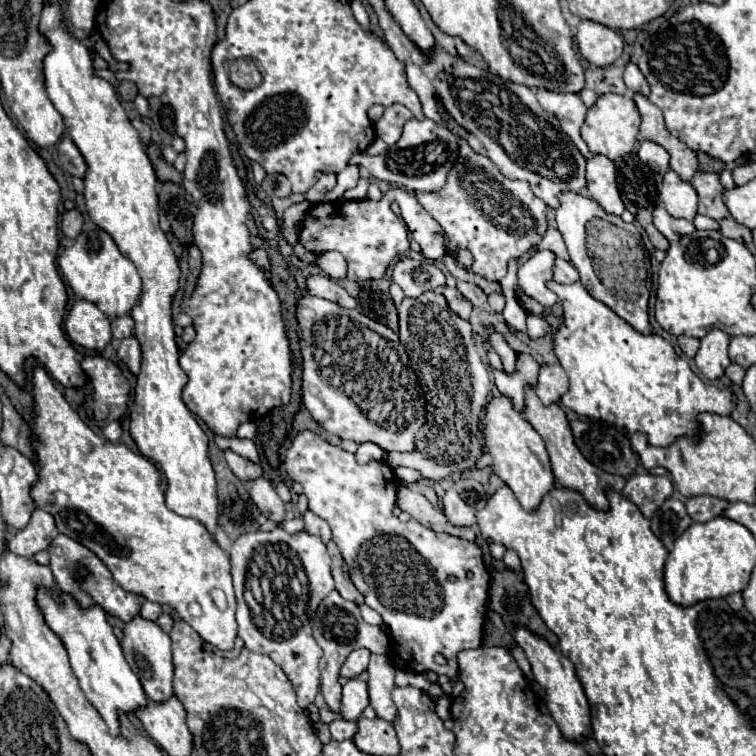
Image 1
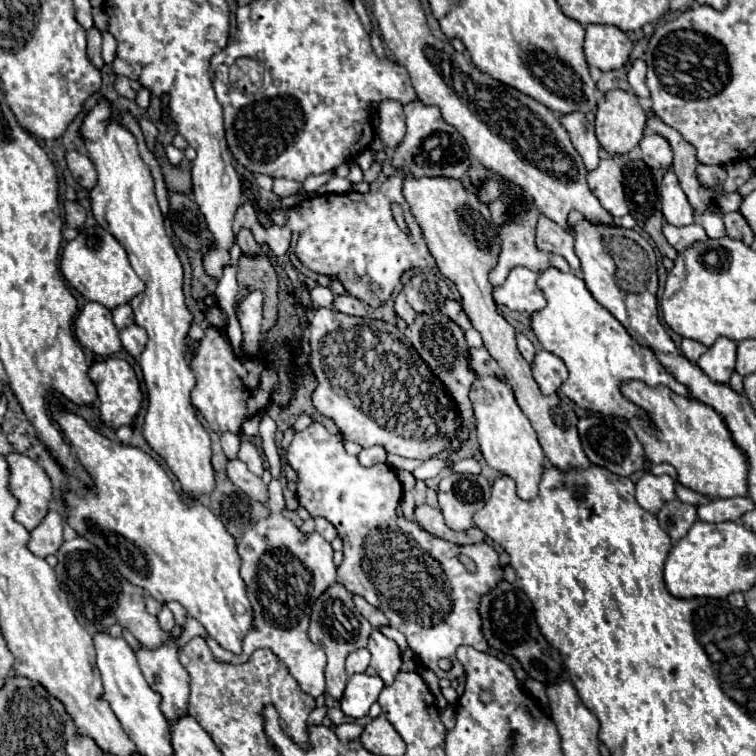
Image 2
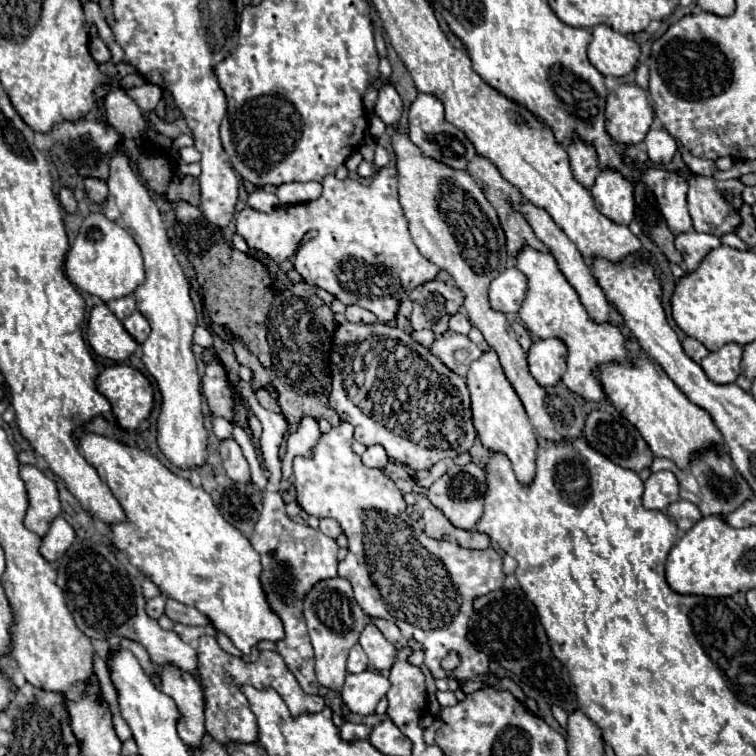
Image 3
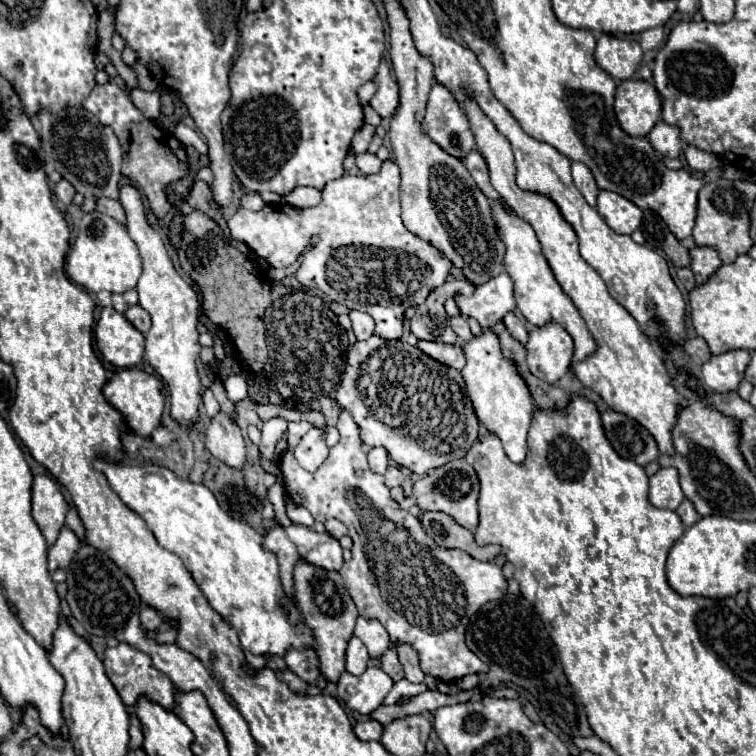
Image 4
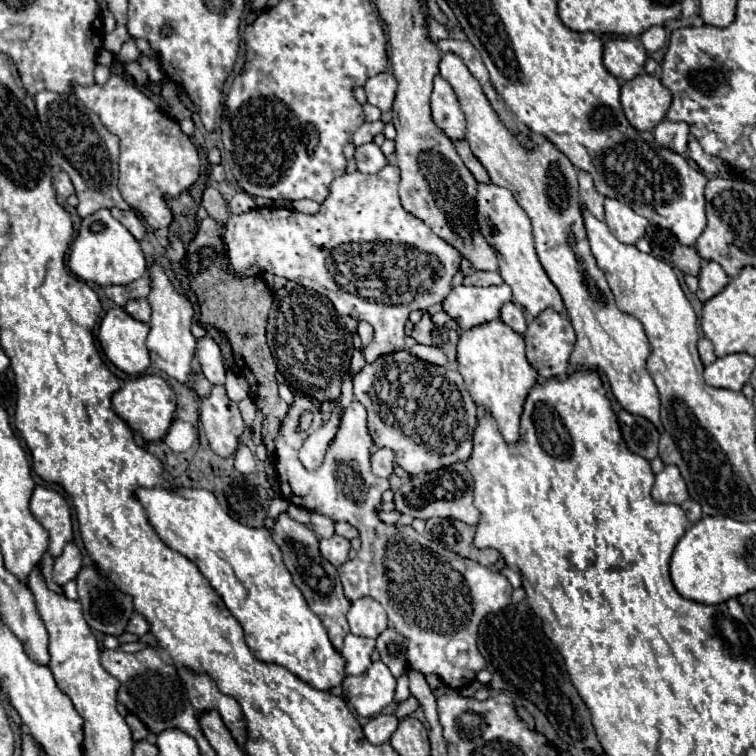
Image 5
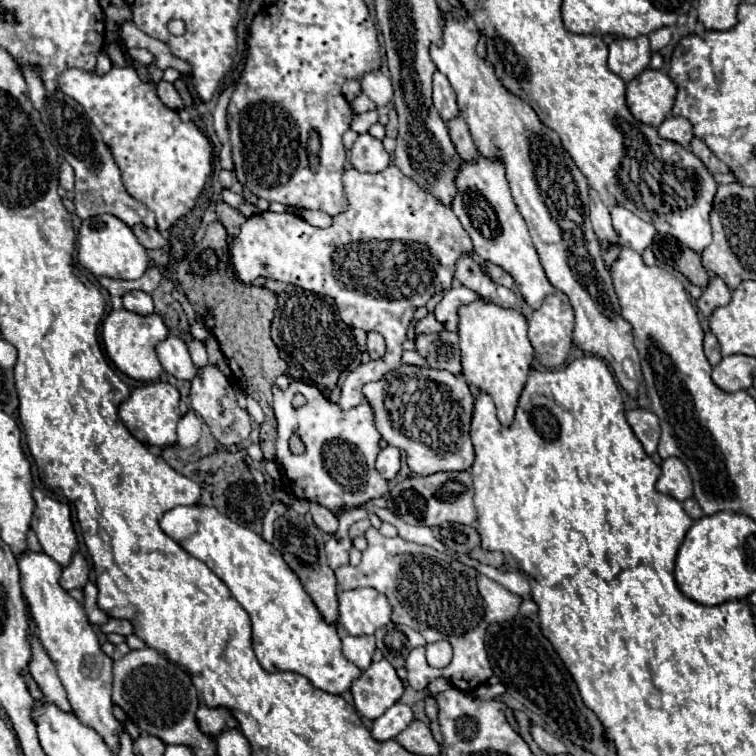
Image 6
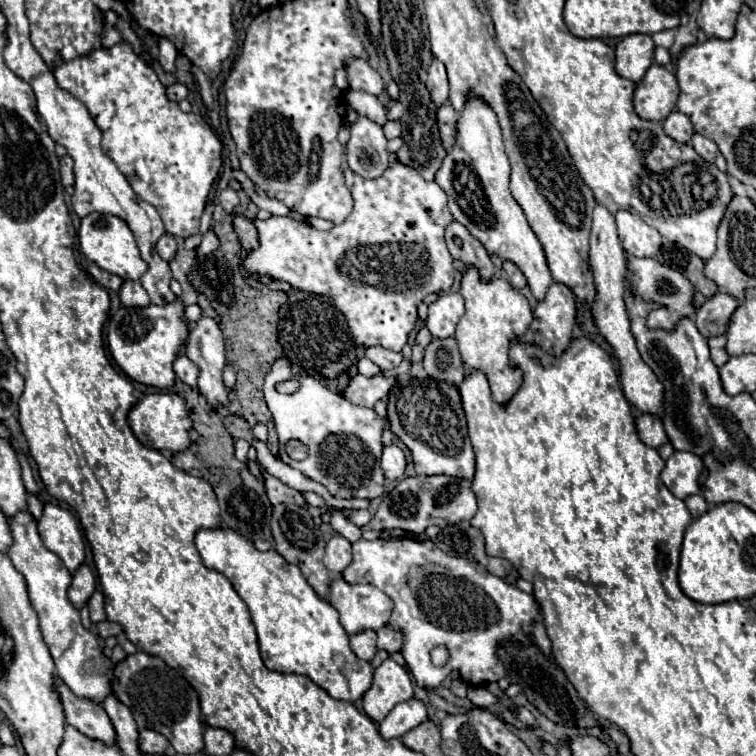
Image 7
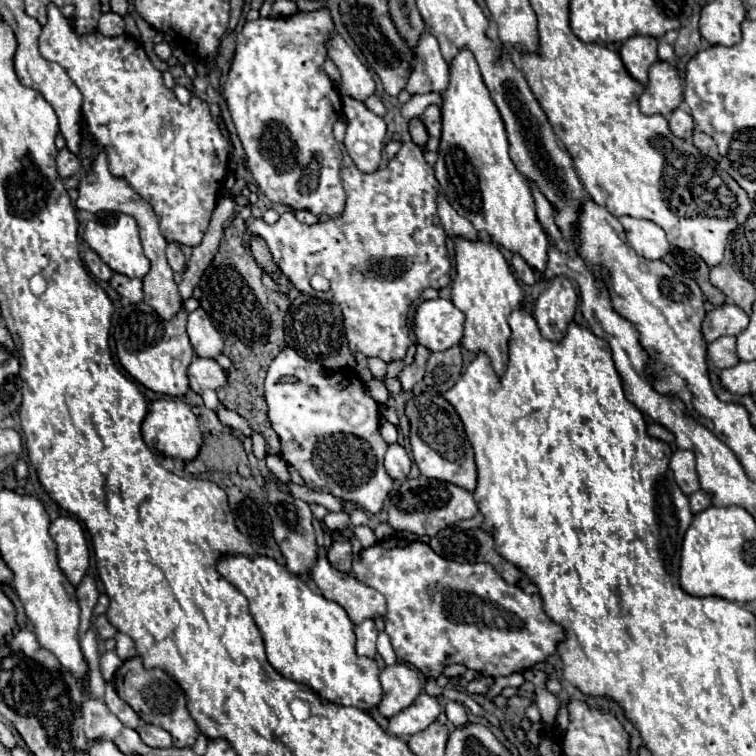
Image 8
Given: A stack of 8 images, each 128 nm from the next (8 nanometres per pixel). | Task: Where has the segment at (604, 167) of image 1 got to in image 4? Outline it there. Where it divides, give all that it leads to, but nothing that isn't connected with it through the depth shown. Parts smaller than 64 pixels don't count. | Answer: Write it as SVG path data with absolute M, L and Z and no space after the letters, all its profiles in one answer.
M600 190L596 208L600 216L606 220L606 224L618 234L632 234L640 226L642 210L616 192Z

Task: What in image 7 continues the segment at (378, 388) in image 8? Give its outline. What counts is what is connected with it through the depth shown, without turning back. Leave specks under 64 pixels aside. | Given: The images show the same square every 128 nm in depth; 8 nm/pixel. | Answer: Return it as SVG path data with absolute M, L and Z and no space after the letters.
M366 357L359 359L357 363L358 372L366 377L372 377L381 371L376 364Z

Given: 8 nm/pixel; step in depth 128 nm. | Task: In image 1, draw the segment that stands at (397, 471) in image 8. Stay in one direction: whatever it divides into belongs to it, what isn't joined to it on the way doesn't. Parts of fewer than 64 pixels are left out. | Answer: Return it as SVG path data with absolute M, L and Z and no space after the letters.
M364 442L356 450L356 460L358 460L358 464L366 464L370 460L382 460L382 454L384 454L384 450L380 446L376 446L372 442Z

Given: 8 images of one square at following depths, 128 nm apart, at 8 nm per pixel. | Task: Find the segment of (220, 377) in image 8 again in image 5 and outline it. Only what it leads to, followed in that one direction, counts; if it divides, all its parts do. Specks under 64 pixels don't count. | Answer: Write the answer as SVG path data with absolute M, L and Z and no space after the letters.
M154 260L148 268L150 276L150 294L148 294L148 304L152 308L152 318L150 318L150 334L146 340L146 348L150 352L150 360L170 378L186 384L192 374L192 358L196 352L196 338L192 336L192 324L194 324L194 308L192 302L176 292L174 284L170 282L168 274L164 272L162 264Z

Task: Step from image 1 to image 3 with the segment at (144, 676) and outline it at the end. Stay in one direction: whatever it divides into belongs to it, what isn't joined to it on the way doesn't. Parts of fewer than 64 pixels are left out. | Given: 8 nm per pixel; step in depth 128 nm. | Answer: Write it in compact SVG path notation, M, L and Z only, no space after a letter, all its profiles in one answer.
M164 664L158 672L160 690L174 698L180 720L176 722L178 736L188 746L200 744L204 736L204 700L196 676L184 672L174 664Z

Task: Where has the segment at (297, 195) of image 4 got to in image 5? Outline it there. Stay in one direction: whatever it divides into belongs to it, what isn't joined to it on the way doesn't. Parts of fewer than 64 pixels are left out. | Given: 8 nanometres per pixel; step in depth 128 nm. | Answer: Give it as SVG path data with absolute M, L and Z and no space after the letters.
M304 198L304 200L294 200L294 202L292 202L292 208L298 210L298 212L304 212L304 214L316 214L318 208L320 208L320 204L314 202L314 200Z

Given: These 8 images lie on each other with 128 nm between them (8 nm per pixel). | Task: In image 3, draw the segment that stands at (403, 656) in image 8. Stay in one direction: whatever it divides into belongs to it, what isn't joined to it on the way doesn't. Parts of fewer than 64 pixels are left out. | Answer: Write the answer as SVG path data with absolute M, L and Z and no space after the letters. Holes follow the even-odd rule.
M340 422L340 426L330 428L330 432L318 440L312 456L294 458L294 488L298 494L298 504L310 516L334 518L348 538L348 556L338 564L338 576L352 584L354 598L366 616L392 620L404 638L416 640L422 646L424 664L430 668L434 678L456 678L462 682L474 676L484 676L488 672L488 656L468 640L468 620L474 598L502 588L502 556L492 546L486 550L468 550L454 542L428 538L420 522L406 514L402 492L394 486L394 482L382 470L366 468L350 446L352 426L348 422ZM448 652L456 652L460 656L460 666L452 672L440 668L440 660Z

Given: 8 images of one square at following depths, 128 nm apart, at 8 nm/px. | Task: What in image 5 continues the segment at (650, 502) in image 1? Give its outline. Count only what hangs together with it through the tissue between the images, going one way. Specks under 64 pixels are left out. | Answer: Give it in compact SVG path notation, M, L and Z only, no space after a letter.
M664 466L664 470L656 474L652 498L658 504L682 504L688 498L686 484L676 466Z

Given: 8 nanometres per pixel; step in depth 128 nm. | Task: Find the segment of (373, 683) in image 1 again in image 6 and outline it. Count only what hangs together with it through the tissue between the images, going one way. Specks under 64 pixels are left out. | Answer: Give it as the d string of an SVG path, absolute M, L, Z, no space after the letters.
M356 588L338 594L340 626L352 636L374 634L390 622L390 604L374 588Z

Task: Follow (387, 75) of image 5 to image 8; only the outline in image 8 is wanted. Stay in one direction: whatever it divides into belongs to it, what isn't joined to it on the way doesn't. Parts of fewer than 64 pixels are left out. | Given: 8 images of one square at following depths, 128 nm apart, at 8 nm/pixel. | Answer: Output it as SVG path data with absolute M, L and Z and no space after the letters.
M336 34L328 42L328 58L338 66L340 74L342 74L342 82L340 82L338 90L344 96L350 96L350 98L356 98L356 100L364 102L368 96L374 94L376 84L374 84L372 74L358 60L354 50L342 40L342 36Z

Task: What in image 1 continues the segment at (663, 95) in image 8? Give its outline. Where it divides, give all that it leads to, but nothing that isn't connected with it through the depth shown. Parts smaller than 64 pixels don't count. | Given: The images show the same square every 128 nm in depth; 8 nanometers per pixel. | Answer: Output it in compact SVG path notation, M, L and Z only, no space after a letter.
M602 94L596 100L596 104L588 108L586 120L580 132L592 154L602 154L610 160L616 160L632 152L636 144L638 126L640 126L640 114L636 112L636 104L632 104L632 98L626 98L620 94Z

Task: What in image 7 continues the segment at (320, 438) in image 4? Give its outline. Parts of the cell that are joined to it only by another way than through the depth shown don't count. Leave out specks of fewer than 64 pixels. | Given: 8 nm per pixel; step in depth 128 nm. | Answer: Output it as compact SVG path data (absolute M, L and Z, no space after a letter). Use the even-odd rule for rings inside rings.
M396 160L376 180L366 180L350 168L344 170L344 176L346 186L354 198L354 210L340 226L334 226L328 232L320 232L310 224L290 216L270 216L268 220L256 218L254 226L258 230L258 248L246 254L244 266L252 276L284 280L298 290L332 298L338 310L344 314L356 344L364 344L366 348L380 344L388 350L400 352L418 320L416 308L422 298L432 292L448 292L454 282L454 260L444 242L444 230L454 220L454 216L448 210L444 190L436 182L424 180L414 168L404 168L404 164ZM356 374L348 382L344 390L344 398L352 404L372 408L378 400L384 400L384 396L388 396L388 388L392 388L392 384L394 384L392 376L376 374L372 378L366 378L362 374Z

